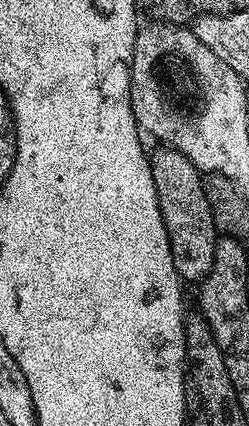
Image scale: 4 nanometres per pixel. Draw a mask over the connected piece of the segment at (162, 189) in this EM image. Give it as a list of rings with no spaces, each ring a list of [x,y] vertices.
[[[165,146],[155,147],[155,152],[149,153],[152,182],[156,182],[156,194],[160,202],[160,214],[164,218],[164,226],[168,230],[168,242],[172,250],[172,262],[176,266],[179,278],[184,282],[200,282],[212,270],[212,254],[216,254],[216,242],[220,239],[218,227],[212,218],[212,206],[208,206],[208,198],[204,194],[202,185],[203,173],[184,154],[175,148]]]

